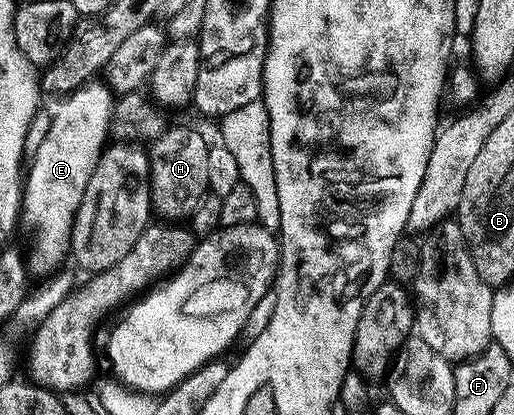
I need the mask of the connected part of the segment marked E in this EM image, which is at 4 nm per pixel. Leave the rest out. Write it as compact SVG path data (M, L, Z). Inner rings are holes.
M90 80L81 89L73 91L62 102L65 103L62 104L61 111L53 114L53 123L45 133L43 144L39 144L37 151L31 155L30 162L33 163L30 166L28 163L27 173L23 178L19 215L22 223L30 222L37 229L37 254L47 265L54 265L53 267L64 263L66 261L64 258L67 258L70 253L73 240L73 218L83 200L83 192L87 192L91 172L95 172L95 164L99 164L101 155L105 153L106 145L111 138L115 94L104 81Z

